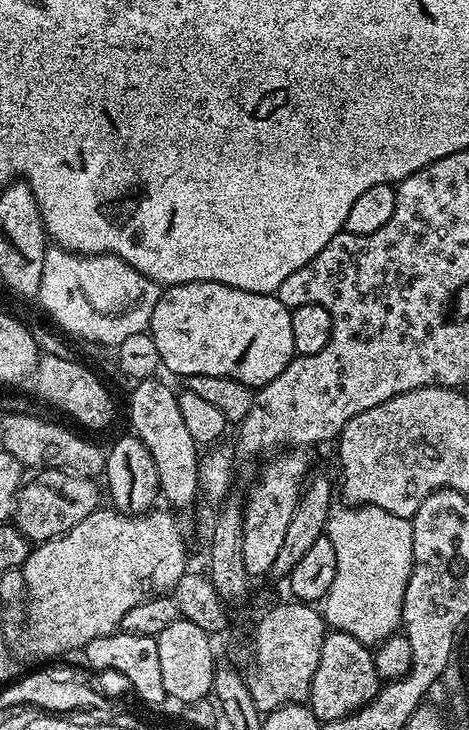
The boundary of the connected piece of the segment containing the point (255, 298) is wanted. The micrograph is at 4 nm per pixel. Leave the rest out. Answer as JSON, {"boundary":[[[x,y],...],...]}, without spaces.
{"boundary":[[[205,280],[165,287],[161,291],[158,306],[154,306],[154,314],[152,315],[152,323],[150,325],[150,331],[154,338],[154,346],[158,346],[161,365],[165,369],[169,368],[174,375],[181,376],[181,378],[197,376],[198,374],[210,374],[211,376],[221,376],[222,378],[237,380],[253,390],[263,388],[264,385],[268,384],[274,378],[278,378],[278,374],[282,374],[282,370],[286,370],[286,366],[294,359],[294,333],[290,330],[290,318],[292,314],[289,305],[284,305],[279,300],[280,298],[276,294],[247,292],[246,290],[238,290],[234,286],[226,286],[218,282],[206,282]]]}

